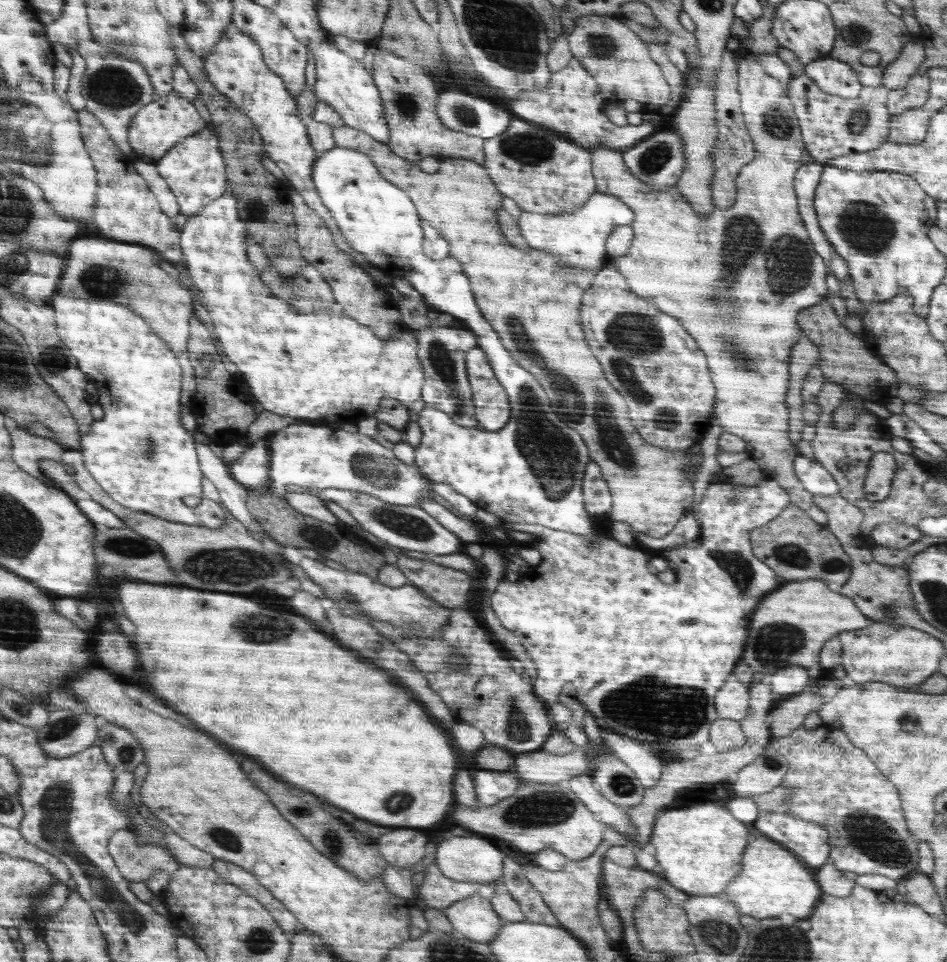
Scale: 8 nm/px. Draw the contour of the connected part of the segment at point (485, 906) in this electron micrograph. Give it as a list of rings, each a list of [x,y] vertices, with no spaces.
[[[474,893],[444,909],[455,931],[462,937],[488,943],[502,930],[504,921],[493,911],[486,895]]]

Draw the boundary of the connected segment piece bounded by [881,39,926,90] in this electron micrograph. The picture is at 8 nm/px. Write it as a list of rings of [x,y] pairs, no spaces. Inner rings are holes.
[[[918,39],[908,42],[899,57],[884,69],[881,86],[886,90],[904,88],[909,78],[919,69],[926,57],[926,50]]]

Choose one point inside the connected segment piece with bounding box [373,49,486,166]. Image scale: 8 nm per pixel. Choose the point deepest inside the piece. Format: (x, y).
(409, 94)

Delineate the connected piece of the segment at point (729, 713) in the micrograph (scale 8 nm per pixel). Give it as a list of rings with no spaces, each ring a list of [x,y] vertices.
[[[729,678],[728,682],[725,682],[715,694],[718,718],[742,722],[749,712],[748,700],[751,700],[748,688],[739,679]]]

